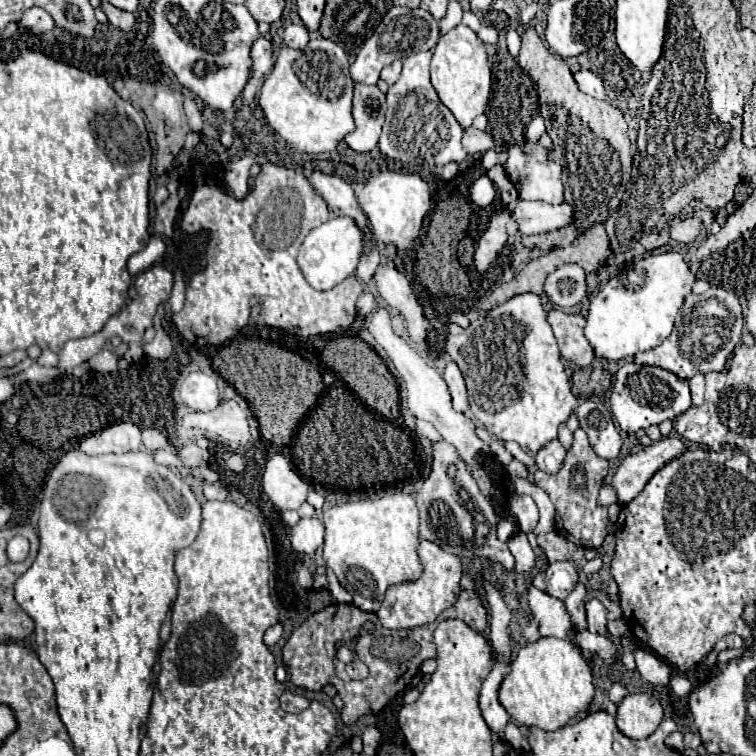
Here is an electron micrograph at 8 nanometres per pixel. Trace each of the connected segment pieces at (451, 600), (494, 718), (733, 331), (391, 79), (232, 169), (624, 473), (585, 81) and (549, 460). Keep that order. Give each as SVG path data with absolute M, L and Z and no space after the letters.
M428 540L420 542L418 548L422 556L422 578L416 582L404 582L386 590L384 602L378 610L378 618L384 628L416 628L424 624L432 624L444 610L452 608L460 596L460 580L464 574L464 566L458 556L444 552L438 544Z
M498 652L492 654L492 660L494 660L494 666L482 684L482 692L480 692L478 702L480 702L480 710L482 710L486 724L502 736L502 730L504 730L506 722L510 720L510 716L506 714L506 710L498 702L498 688L500 688L504 676L510 672L510 662L502 662Z
M710 288L704 294L688 294L676 316L676 330L652 350L636 354L638 364L660 366L680 378L692 378L696 372L720 372L742 334L742 306L736 294L724 288Z
M394 60L390 66L386 66L382 70L382 76L380 78L390 86L390 84L394 84L400 78L400 70L402 70L402 62L400 60Z
M244 156L226 166L224 184L236 198L244 198L248 192L248 170L252 164L254 164L254 160L250 156Z
M662 438L660 442L642 448L638 454L626 456L612 478L618 502L628 504L630 500L634 500L644 490L654 472L684 450L686 444L680 438Z
M580 70L580 72L576 72L576 74L574 74L574 80L578 82L578 88L580 88L582 92L586 92L586 94L590 94L590 96L594 96L594 98L600 98L600 100L606 96L606 90L604 90L602 80L600 80L596 74L592 74L590 70Z
M554 440L546 448L542 448L534 458L536 458L536 466L542 472L556 474L564 466L564 456L566 456L566 450L562 448L562 444L558 440Z

